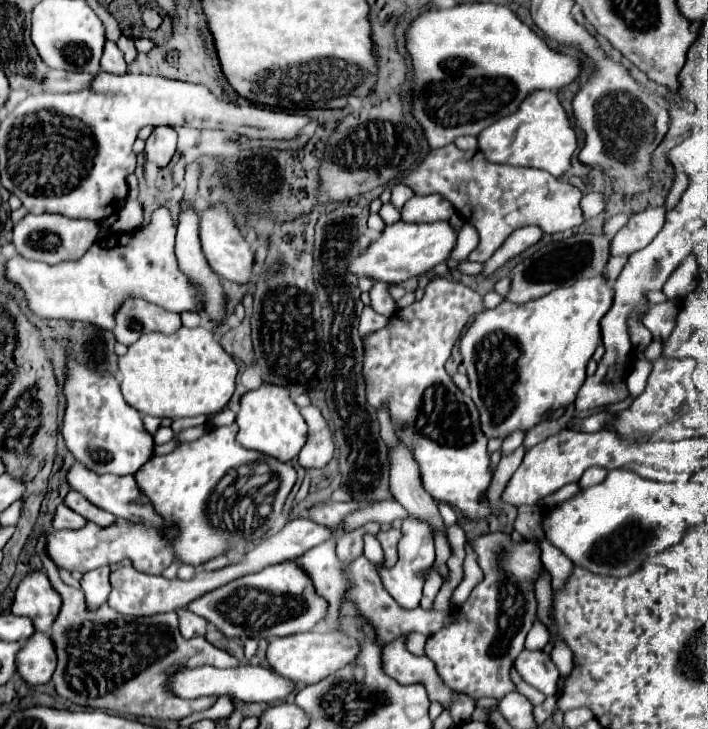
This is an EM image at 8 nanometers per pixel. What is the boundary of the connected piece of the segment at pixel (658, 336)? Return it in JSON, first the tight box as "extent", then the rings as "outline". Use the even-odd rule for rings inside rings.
{"extent":[644,300,680,340],"outline":[[[676,300],[654,304],[654,308],[644,318],[644,326],[652,332],[654,340],[666,340],[670,336],[670,330],[674,330],[674,318],[678,316],[678,310],[680,306]]]}

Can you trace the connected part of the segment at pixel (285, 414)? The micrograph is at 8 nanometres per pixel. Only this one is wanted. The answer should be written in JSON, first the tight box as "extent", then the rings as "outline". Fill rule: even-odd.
{"extent":[236,384,306,462],"outline":[[[262,384],[258,390],[246,392],[240,398],[240,412],[236,416],[236,424],[238,444],[248,450],[270,454],[284,462],[290,462],[306,442],[306,422],[300,414],[300,408],[290,398],[290,390],[286,390],[286,386]]]}

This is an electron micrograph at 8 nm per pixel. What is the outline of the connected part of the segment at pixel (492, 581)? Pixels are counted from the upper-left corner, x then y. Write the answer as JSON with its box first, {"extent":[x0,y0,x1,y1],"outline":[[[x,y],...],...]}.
{"extent":[426,532,542,700],"outline":[[[506,532],[482,534],[468,540],[468,544],[476,552],[484,578],[476,584],[470,598],[456,608],[458,620],[428,638],[426,656],[434,662],[448,688],[458,688],[458,692],[474,699],[490,696],[502,700],[506,694],[516,692],[510,670],[516,656],[524,650],[526,634],[536,622],[534,584],[542,568],[540,548],[530,540],[514,542]]]}

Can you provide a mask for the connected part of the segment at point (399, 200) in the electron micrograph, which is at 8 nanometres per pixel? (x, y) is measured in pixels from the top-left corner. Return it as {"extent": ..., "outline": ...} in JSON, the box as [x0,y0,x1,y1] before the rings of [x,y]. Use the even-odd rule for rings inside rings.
{"extent":[390,186,414,208],"outline":[[[394,186],[394,192],[392,192],[390,202],[392,202],[396,208],[402,208],[404,202],[406,202],[410,196],[414,196],[414,192],[412,192],[410,188],[406,188],[406,186]]]}

